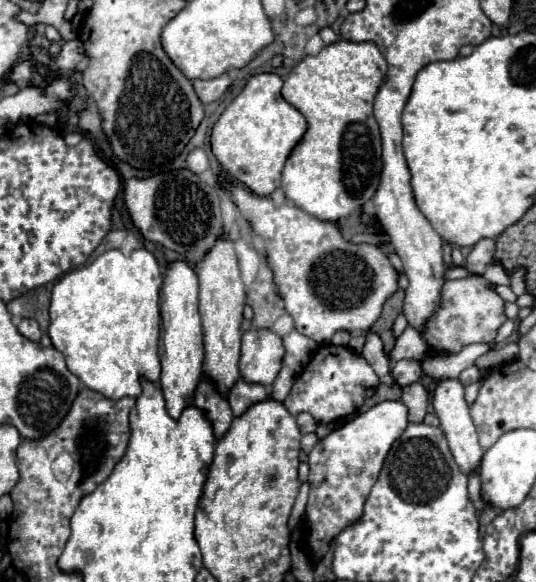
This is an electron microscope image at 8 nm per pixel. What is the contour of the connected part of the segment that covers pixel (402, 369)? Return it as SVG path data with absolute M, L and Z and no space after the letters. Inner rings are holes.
M400 360L400 362L392 364L392 376L400 386L410 386L412 382L420 380L422 368L414 360Z

